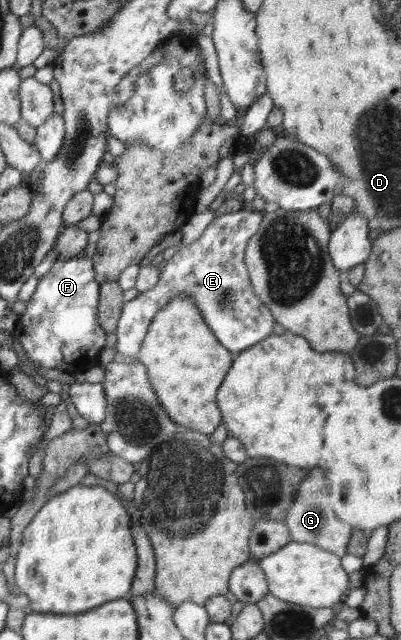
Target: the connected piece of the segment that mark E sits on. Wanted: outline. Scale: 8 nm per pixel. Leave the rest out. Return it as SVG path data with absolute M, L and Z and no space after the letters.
M241 210L214 217L199 239L178 247L157 283L151 289L139 292L123 306L117 322L115 351L125 357L137 355L151 320L177 294L193 300L219 343L234 355L273 334L276 321L252 290L244 262L248 241L259 229L263 216L264 212Z

